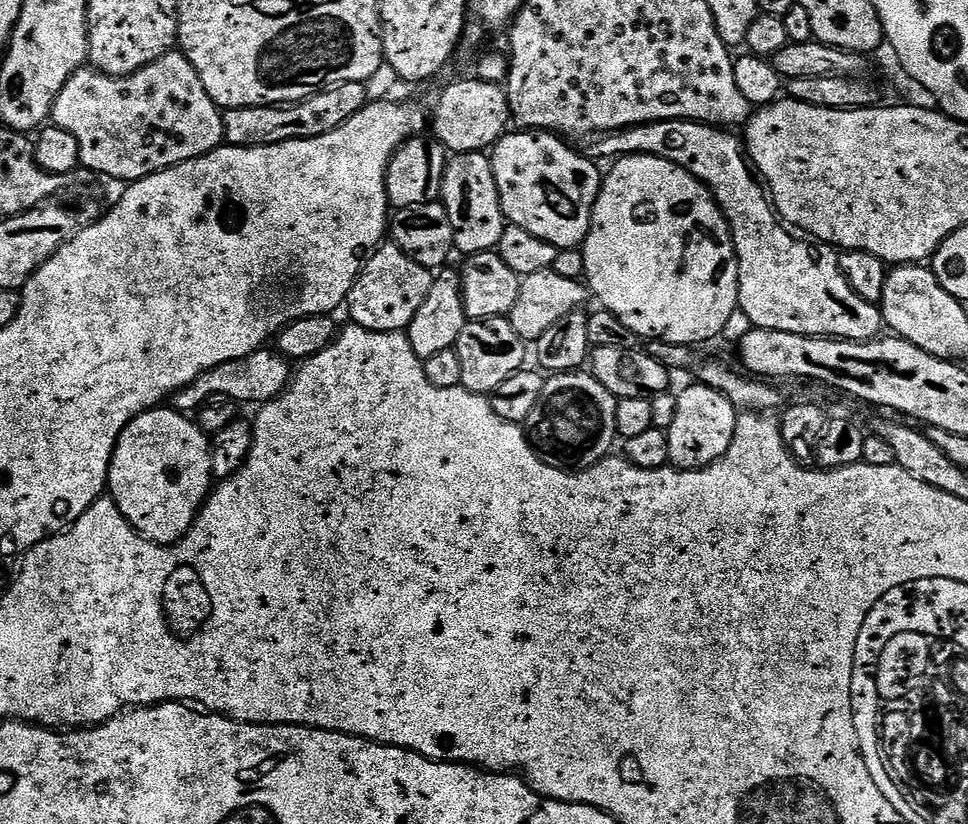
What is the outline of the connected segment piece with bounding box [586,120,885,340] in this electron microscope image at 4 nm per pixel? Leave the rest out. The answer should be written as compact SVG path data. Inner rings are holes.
M659 120L653 124L635 124L629 128L619 128L616 132L597 135L591 141L593 144L586 149L586 155L593 162L612 162L621 156L666 158L666 162L674 162L682 166L682 170L694 174L694 178L701 180L712 191L712 197L716 199L716 204L730 226L734 242L740 287L738 308L746 314L746 318L750 318L752 327L782 330L803 336L823 336L834 340L877 339L881 335L880 328L885 327L881 309L870 302L862 302L862 298L858 298L858 294L850 290L850 282L846 282L840 269L837 249L831 244L809 242L785 227L772 207L765 185L758 179L746 155L741 137L739 140L732 135L736 134L715 124L699 124L696 120Z

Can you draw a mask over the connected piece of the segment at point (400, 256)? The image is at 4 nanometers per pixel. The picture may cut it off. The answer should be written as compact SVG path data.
M381 243L365 259L364 269L348 295L346 309L352 315L351 323L371 332L404 332L414 322L414 314L418 314L422 302L426 302L433 279L433 269L414 262L396 244Z

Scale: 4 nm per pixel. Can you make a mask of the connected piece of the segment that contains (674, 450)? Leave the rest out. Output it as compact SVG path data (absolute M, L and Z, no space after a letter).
M689 383L690 386L683 393L677 395L678 410L674 410L674 422L666 430L670 442L668 464L681 470L705 468L730 450L730 442L734 442L736 429L737 408L718 394L718 390L710 390L710 386Z

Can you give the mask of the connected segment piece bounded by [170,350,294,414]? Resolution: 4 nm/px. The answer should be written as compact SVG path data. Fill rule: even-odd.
M261 350L246 358L234 358L234 362L222 362L222 366L214 366L214 370L206 370L197 380L172 393L170 404L177 412L192 414L205 405L207 399L213 397L214 394L224 394L231 402L240 406L243 404L263 406L284 393L293 375L289 361L285 360L279 352Z

